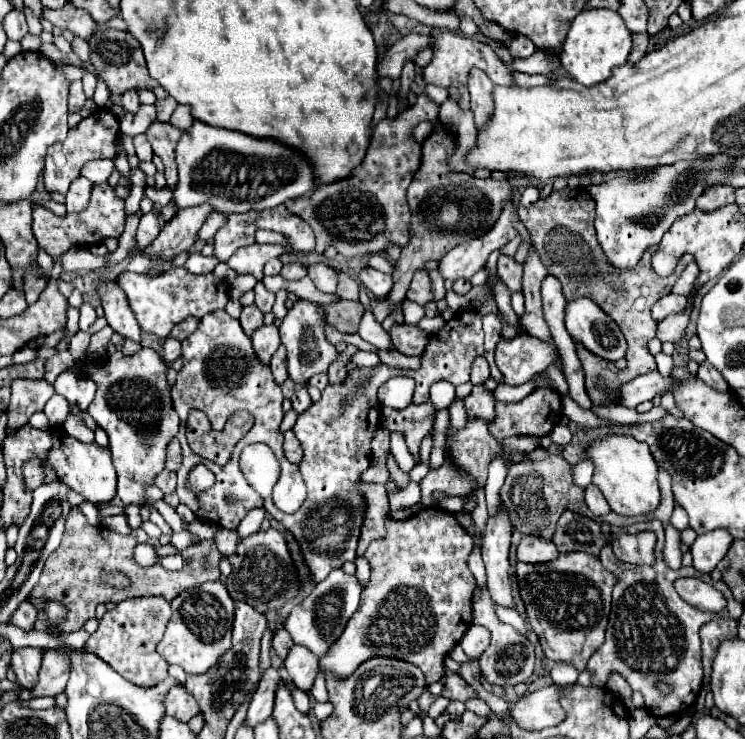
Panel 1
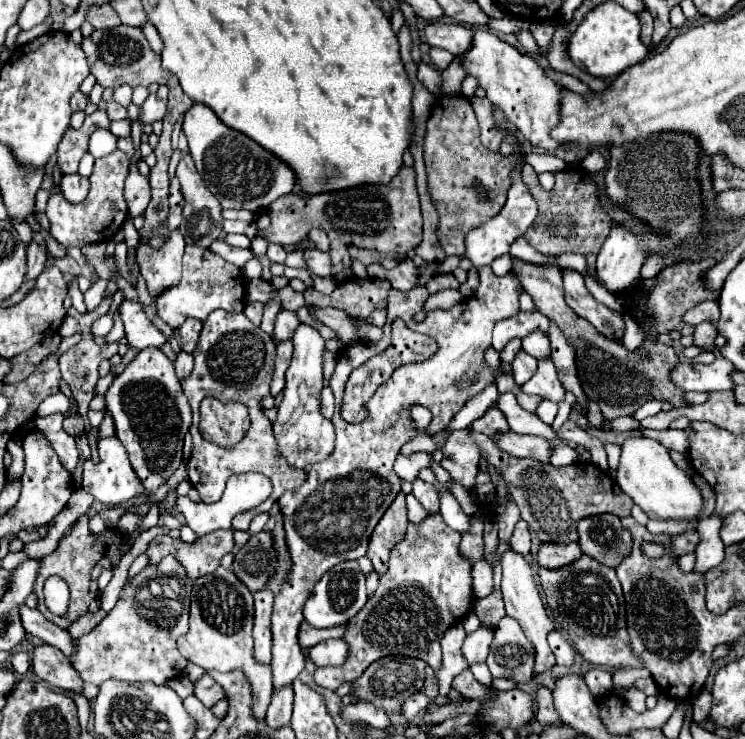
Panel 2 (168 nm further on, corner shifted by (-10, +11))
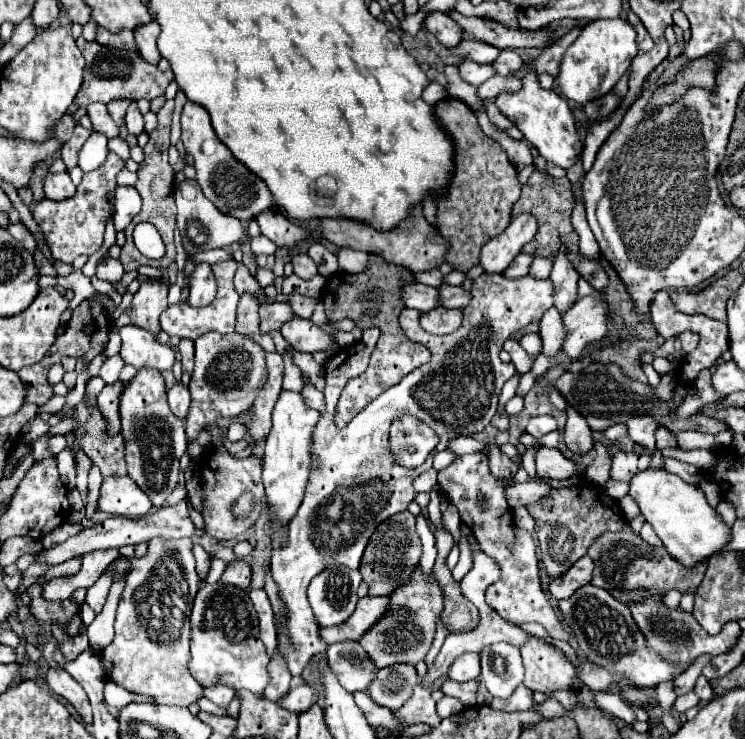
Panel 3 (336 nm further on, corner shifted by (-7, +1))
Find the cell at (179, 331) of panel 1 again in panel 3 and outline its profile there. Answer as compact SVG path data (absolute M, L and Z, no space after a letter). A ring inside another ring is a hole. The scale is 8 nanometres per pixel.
M183 338L177 348L181 354L181 362L183 362L183 382L187 384L191 378L191 372L193 372L193 350L195 348L193 348L193 342L187 338Z

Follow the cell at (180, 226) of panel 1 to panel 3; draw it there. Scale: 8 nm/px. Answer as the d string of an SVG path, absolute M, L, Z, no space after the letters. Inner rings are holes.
M149 280L145 286L139 286L139 290L133 296L133 302L127 310L129 324L141 326L149 330L151 334L157 334L159 328L159 316L169 306L167 304L167 284L161 280Z

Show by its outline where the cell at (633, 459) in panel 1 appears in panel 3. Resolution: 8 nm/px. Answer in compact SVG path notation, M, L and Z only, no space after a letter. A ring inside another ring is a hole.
M641 470L629 482L629 496L637 502L645 522L653 526L663 546L683 566L695 566L701 560L709 560L711 554L723 552L729 538L729 526L721 522L715 508L711 508L697 486L683 482L679 476L667 470Z

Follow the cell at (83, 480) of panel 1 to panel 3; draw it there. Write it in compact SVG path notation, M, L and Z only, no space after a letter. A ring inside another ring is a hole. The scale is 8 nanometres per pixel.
M129 476L105 478L97 506L107 514L127 518L141 518L151 510L147 494Z

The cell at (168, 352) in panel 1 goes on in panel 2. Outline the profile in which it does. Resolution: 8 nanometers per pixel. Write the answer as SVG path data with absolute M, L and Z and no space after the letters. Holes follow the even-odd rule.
M180 352L180 354L178 354L178 358L174 360L174 366L176 366L176 376L178 376L180 382L182 382L184 378L188 378L188 374L192 372L192 364L194 364L192 354L186 354L186 352Z

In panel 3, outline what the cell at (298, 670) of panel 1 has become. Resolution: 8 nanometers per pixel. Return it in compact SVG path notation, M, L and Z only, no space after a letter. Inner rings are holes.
M337 642L327 648L327 662L339 684L347 692L367 690L369 682L375 678L375 666L359 646L359 642ZM355 652L355 660L353 660Z

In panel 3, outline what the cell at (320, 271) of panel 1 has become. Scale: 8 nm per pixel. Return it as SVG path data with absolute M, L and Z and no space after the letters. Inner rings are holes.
M297 254L297 256L293 256L291 264L293 264L295 274L297 274L299 278L303 278L303 280L311 280L313 276L317 276L315 262L313 262L307 254Z

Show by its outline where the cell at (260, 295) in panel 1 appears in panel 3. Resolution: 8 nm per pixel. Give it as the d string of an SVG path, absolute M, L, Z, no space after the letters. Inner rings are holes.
M283 352L283 360L285 360L285 382L283 382L283 388L285 390L301 390L305 384L303 384L303 378L301 378L301 370L293 362L291 352Z

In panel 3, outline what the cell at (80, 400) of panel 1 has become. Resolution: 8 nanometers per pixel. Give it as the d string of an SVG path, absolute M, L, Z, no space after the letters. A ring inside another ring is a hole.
M111 356L103 362L101 370L99 370L99 376L105 380L105 384L115 384L119 380L119 372L123 368L123 360L119 356Z

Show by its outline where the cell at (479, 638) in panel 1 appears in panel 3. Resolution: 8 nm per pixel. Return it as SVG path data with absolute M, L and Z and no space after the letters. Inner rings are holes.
M469 652L469 654L461 654L449 668L449 678L455 682L469 682L469 680L477 680L481 674L481 666L479 666L479 654Z

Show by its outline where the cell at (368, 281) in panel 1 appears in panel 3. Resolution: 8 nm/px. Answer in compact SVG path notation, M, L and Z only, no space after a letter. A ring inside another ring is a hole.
M409 282L401 288L401 300L407 308L415 308L419 312L429 312L437 304L437 288L421 284L421 282Z

